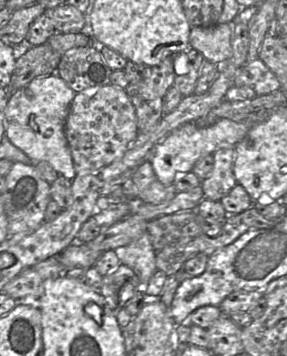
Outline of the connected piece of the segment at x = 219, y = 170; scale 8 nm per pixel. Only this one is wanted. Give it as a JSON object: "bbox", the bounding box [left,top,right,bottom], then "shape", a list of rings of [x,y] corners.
{"bbox":[200,147,237,201],"shape":[[[232,147],[213,153],[211,174],[200,182],[205,199],[220,201],[237,184],[233,175],[234,158],[235,150]]]}

